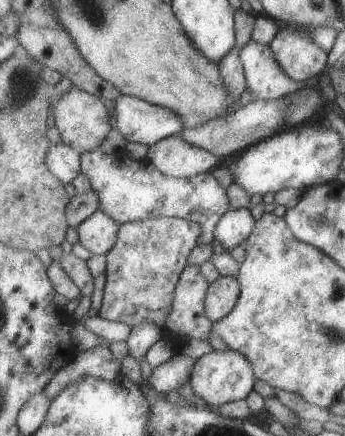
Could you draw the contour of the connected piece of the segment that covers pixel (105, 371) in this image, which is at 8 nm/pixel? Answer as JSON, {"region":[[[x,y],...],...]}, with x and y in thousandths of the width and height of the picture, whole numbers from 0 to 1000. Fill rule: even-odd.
{"region":[[[307,780],[301,791],[235,807],[220,819],[220,828],[194,837],[168,860],[157,865],[151,878],[136,888],[133,901],[157,920],[180,897],[191,897],[220,874],[243,865],[287,865],[325,874],[354,860],[354,833],[339,823],[319,800],[319,780]]]}

